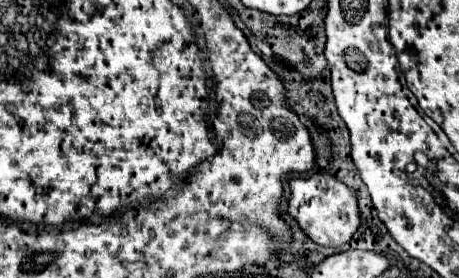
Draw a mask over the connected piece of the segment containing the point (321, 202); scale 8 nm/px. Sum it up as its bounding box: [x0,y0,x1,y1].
[289,174,359,248]

